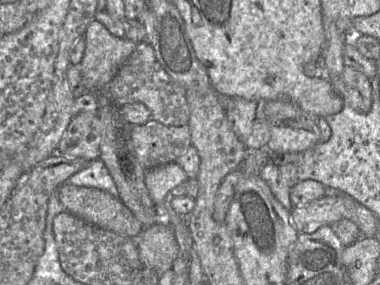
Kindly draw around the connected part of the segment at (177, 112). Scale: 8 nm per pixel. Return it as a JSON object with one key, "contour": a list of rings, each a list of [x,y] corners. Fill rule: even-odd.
{"contour":[[[137,43],[135,50],[107,85],[107,91],[119,106],[140,102],[150,110],[151,118],[167,126],[189,124],[187,88],[173,80],[157,60],[152,44]]]}

